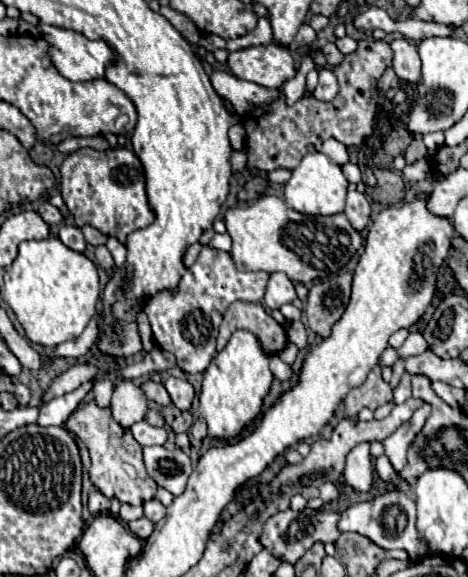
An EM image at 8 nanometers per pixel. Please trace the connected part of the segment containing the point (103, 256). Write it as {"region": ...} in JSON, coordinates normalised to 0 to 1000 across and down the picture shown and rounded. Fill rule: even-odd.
{"region":[[[222,423],[205,430],[205,451],[222,468],[239,468],[244,464],[244,451],[239,451],[239,444],[235,444],[235,437],[231,437],[231,430]]]}

